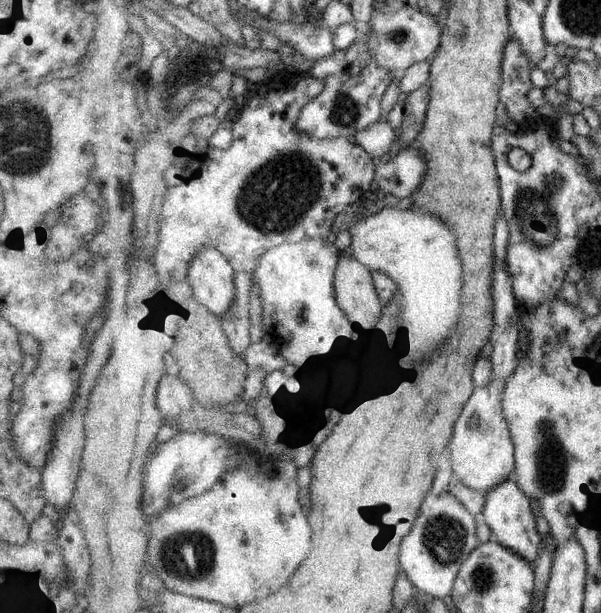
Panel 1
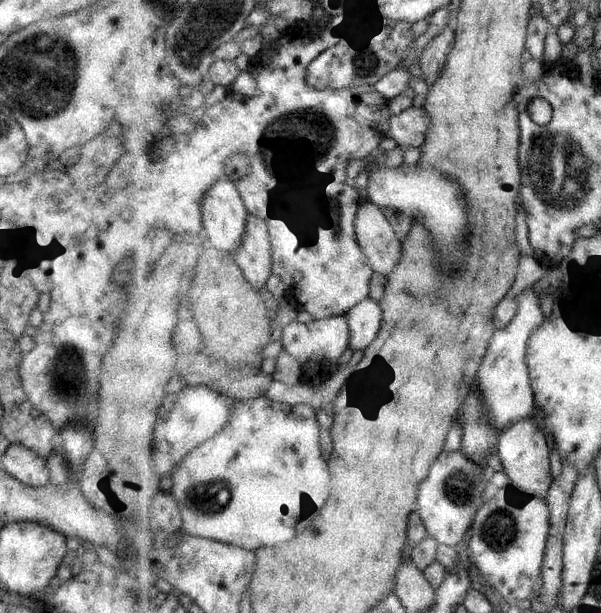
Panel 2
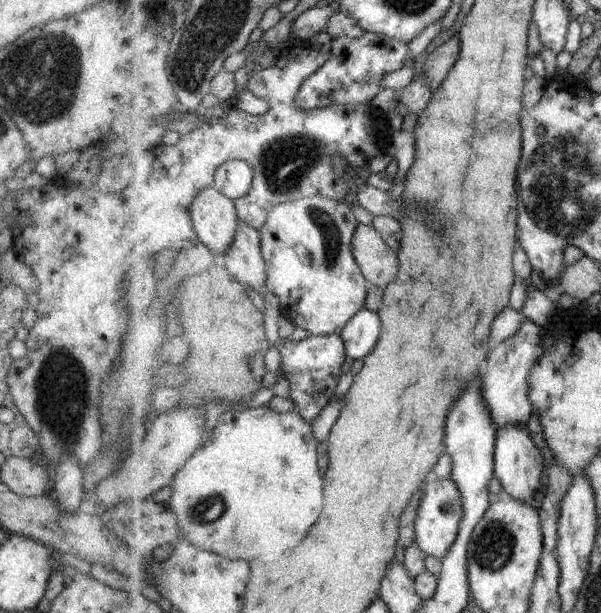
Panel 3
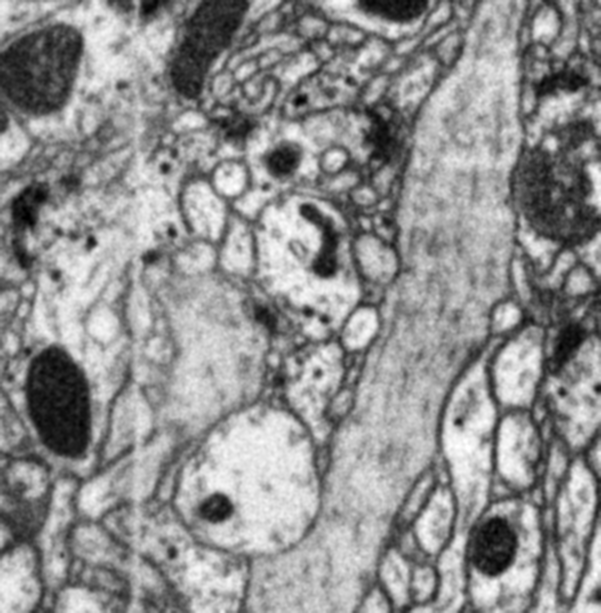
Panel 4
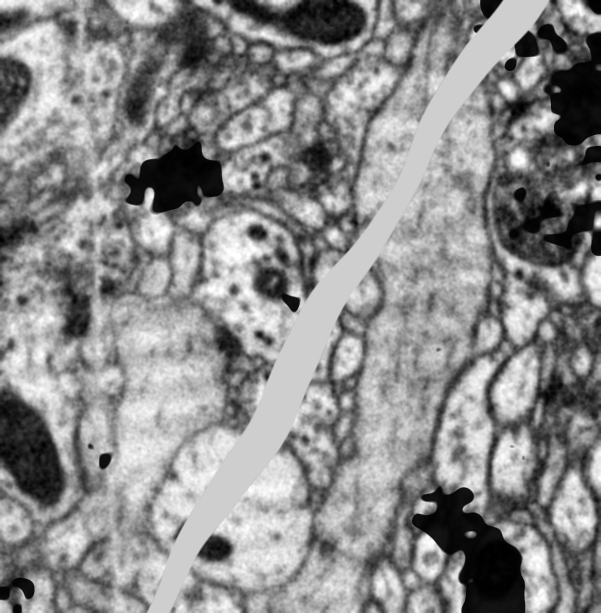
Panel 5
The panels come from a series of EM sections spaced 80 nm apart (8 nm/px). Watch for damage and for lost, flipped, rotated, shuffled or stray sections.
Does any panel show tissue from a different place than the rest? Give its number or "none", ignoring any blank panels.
none

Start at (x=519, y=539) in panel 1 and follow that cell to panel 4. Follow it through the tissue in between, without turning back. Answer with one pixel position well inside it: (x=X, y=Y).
(x=519, y=448)

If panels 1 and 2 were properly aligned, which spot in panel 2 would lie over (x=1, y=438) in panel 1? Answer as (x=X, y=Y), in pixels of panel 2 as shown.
(x=21, y=381)

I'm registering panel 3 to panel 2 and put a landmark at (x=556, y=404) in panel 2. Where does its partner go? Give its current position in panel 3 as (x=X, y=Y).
(x=552, y=423)

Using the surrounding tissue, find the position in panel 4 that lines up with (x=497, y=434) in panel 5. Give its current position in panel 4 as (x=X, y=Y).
(x=502, y=406)

